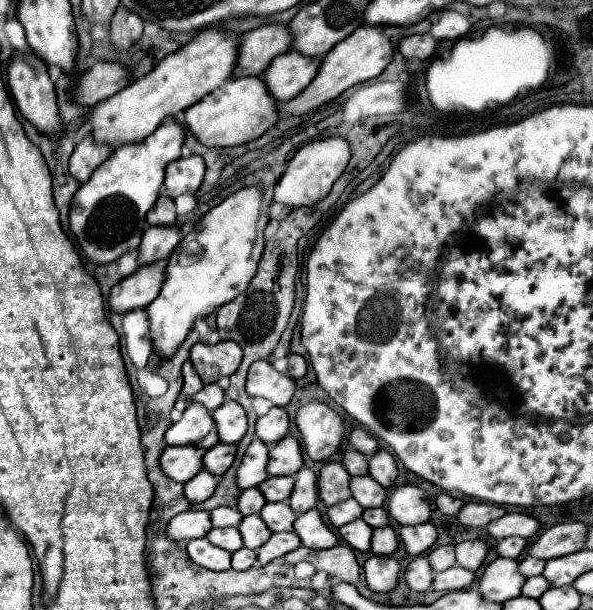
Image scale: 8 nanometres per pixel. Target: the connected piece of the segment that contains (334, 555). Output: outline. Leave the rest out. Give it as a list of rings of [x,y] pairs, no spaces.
[[[300,546],[298,550],[284,554],[284,560],[288,564],[310,562],[316,570],[324,570],[328,576],[348,584],[356,584],[360,576],[360,566],[350,546],[334,546],[330,550],[310,550],[306,546]]]

